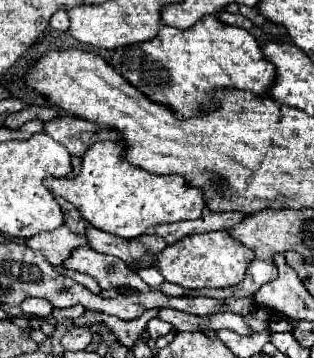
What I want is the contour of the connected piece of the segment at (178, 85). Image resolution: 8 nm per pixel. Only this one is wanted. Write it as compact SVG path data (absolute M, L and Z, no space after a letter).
M217 16L201 18L189 30L161 26L149 42L117 48L111 64L147 98L169 106L181 120L209 110L211 102L207 92L211 90L239 88L263 96L275 78L275 68L265 62L255 38L243 28L225 26Z

